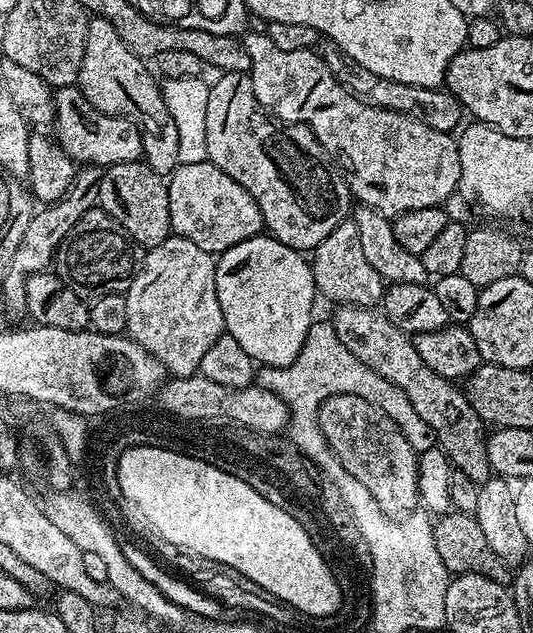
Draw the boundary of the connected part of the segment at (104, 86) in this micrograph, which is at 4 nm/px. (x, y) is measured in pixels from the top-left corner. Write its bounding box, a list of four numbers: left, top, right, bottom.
[76,17,180,176]

